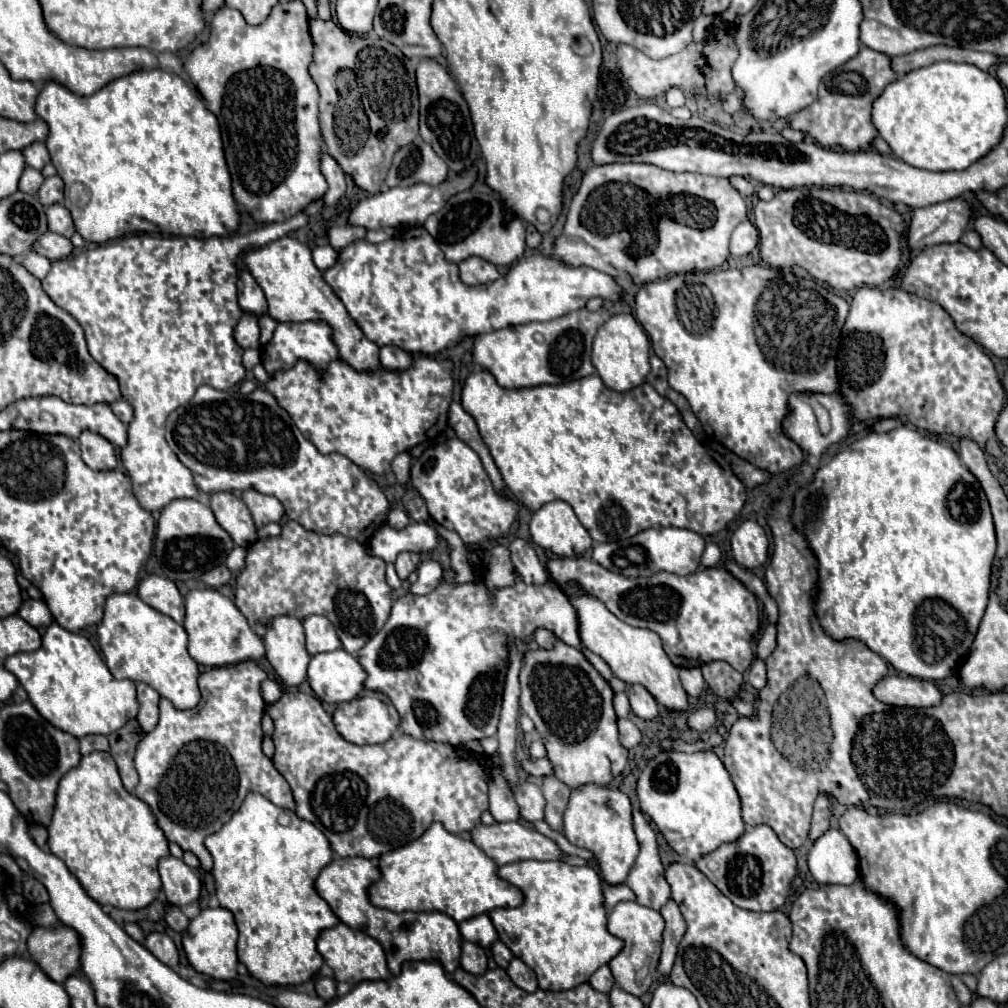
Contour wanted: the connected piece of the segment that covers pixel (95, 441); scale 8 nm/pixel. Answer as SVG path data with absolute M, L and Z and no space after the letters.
M84 430L78 436L78 442L80 442L80 450L82 450L82 460L92 470L112 470L118 466L114 446L100 434Z

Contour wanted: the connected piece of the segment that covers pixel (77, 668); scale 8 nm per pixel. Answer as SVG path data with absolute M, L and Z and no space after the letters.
M52 622L48 626L46 634L42 636L42 646L38 650L12 654L10 658L6 658L4 666L6 666L6 670L10 670L18 678L22 688L28 692L32 706L52 726L56 726L56 728L60 728L76 738L82 738L88 734L106 734L108 736L114 730L122 728L126 722L134 720L138 714L134 682L132 680L116 680L88 638L74 634L74 632L68 632L62 626L58 626L56 622Z

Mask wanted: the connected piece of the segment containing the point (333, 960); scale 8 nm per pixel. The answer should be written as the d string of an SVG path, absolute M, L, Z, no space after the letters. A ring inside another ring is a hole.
M340 922L334 928L322 930L316 944L318 944L318 952L324 956L326 964L332 968L336 982L348 982L354 986L362 980L388 980L390 978L382 946L360 930L352 930Z

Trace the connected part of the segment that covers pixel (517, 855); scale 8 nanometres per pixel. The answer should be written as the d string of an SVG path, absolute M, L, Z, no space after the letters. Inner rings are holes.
M500 822L500 824L492 824L492 826L476 826L472 832L472 842L488 856L496 862L496 866L502 864L510 864L510 862L518 862L518 860L560 860L562 852L560 848L546 836L542 836L536 830L528 830L524 826L520 826L518 822Z

